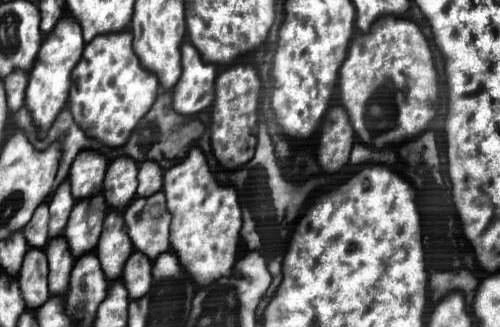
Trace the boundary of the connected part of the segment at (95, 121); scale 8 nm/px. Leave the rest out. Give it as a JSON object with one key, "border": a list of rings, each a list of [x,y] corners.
{"border":[[[128,30],[96,36],[84,46],[80,64],[72,70],[72,86],[68,106],[76,124],[108,146],[122,146],[138,120],[152,108],[158,94],[158,78],[142,68],[132,50],[132,34]]]}

